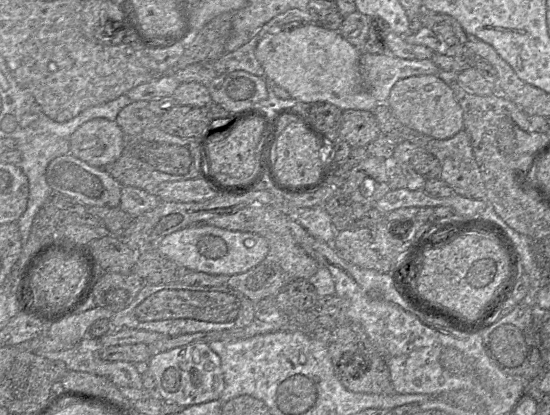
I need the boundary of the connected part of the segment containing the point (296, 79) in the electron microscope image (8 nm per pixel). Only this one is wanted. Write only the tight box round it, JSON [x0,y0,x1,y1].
[255,23,382,111]

